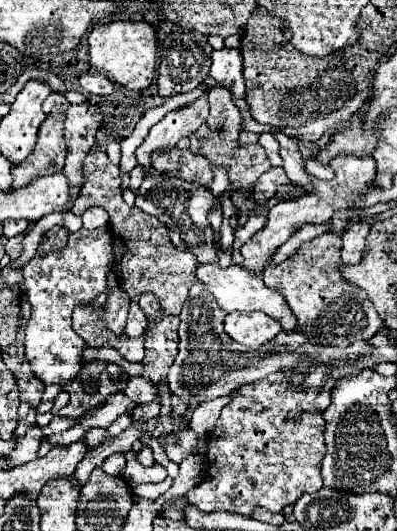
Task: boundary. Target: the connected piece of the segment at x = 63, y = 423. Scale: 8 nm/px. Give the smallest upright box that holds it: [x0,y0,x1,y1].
[41,417,75,435]

